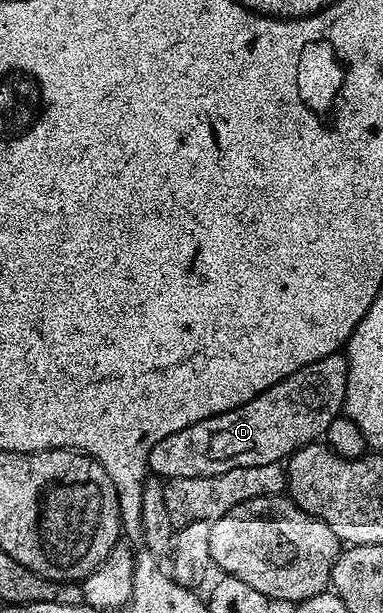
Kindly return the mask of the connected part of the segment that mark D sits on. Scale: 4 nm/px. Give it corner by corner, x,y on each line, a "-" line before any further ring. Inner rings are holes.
337,352
330,356
322,356
322,360
314,360
314,364
306,364
298,368
298,372
290,372
290,376
278,380
278,384
266,388
266,392
256,394
254,400
238,408
230,408
230,412
222,412
218,416
198,420
198,424
190,424
158,440
158,444
150,448
149,471
157,479
167,480
218,476
222,472
230,472
230,468
250,468
254,464
283,463
292,457
295,450
300,450
312,442
323,439
326,428
330,428
335,418
341,417
347,379
348,360
343,353

